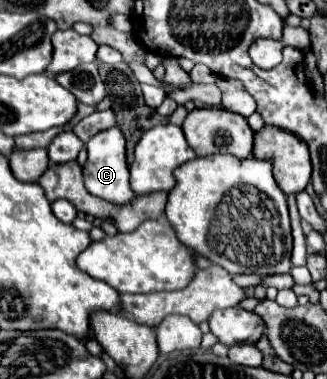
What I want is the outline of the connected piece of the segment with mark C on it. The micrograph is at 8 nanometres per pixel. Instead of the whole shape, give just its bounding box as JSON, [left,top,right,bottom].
[82,127,136,205]

